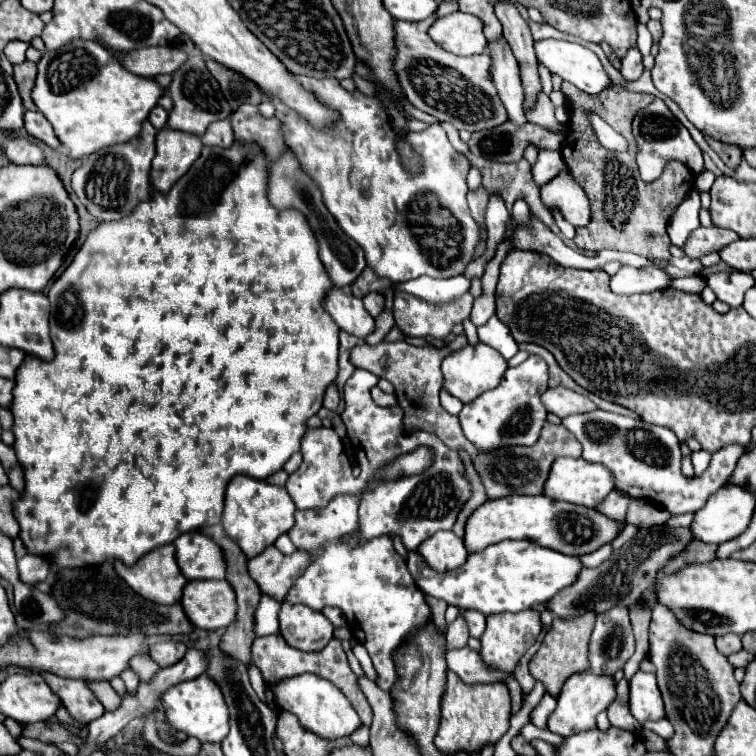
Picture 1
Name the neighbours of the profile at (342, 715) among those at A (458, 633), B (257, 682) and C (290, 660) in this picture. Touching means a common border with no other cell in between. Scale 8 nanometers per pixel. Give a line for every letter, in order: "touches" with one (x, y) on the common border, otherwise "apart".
A: apart
B: touches (265, 695)
C: touches (328, 681)

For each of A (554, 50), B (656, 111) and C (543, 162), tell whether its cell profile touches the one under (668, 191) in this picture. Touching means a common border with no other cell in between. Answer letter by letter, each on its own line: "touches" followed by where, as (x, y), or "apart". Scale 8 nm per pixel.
A: touches (585, 91)
B: touches (637, 149)
C: touches (563, 159)

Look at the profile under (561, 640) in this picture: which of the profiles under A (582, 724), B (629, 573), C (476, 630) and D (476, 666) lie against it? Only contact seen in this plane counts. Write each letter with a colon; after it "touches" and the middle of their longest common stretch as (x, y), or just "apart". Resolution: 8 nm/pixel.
A: touches (569, 677)
B: touches (576, 616)
C: apart
D: apart

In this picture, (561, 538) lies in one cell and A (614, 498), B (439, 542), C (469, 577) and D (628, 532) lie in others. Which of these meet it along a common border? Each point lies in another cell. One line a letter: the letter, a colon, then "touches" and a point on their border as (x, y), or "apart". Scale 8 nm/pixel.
A: touches (608, 515)
B: touches (464, 546)
C: touches (528, 541)
D: touches (619, 533)

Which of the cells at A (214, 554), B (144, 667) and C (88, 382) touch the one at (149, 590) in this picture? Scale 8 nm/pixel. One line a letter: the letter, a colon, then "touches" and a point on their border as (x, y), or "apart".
A: touches (177, 563)
B: apart
C: touches (142, 556)

